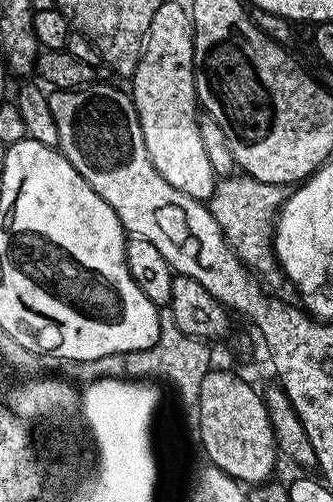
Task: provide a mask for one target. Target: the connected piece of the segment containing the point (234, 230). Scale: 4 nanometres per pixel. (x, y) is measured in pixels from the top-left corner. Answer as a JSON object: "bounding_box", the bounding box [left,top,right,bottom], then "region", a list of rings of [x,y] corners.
{"bounding_box":[206,174,289,294],"region":[[[231,174],[215,181],[212,194],[206,200],[214,214],[214,222],[218,222],[236,257],[272,294],[283,293],[283,288],[286,288],[285,274],[276,261],[274,225],[288,194],[289,189],[283,184],[262,182],[247,174]]]}

